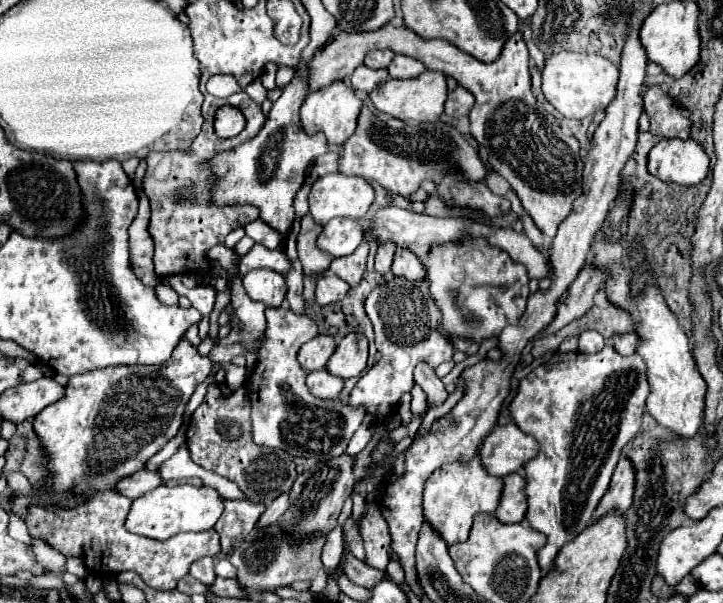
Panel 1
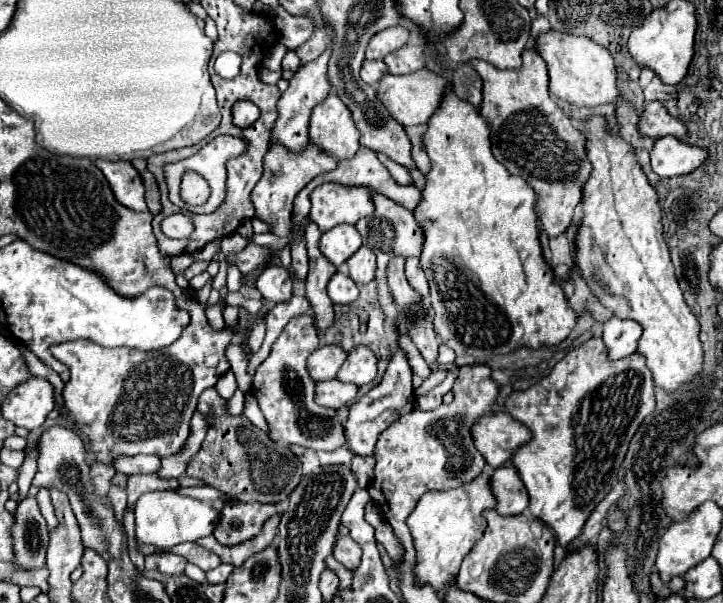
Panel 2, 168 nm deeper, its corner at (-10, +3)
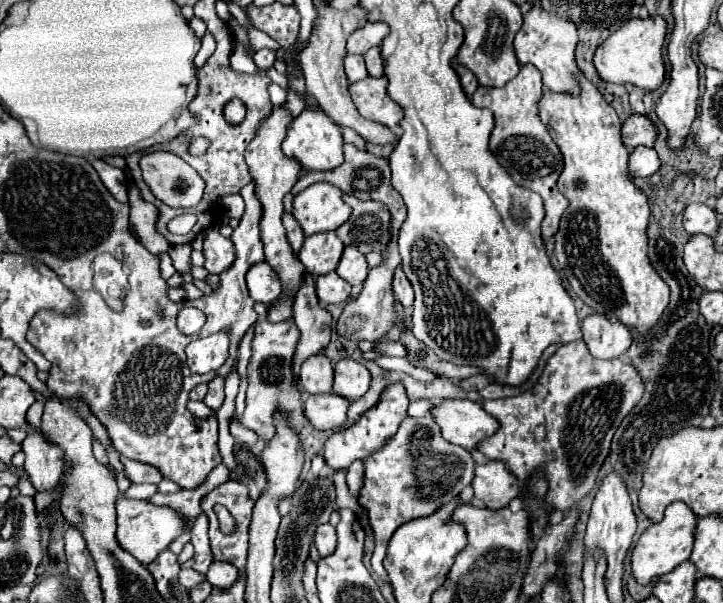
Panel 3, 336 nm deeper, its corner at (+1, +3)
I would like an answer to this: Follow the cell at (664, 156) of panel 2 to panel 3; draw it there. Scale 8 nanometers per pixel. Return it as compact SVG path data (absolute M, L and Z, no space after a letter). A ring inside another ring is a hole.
M638 146L630 152L630 160L628 160L630 178L652 176L658 168L660 168L660 160L658 160L658 154L656 154L654 148Z

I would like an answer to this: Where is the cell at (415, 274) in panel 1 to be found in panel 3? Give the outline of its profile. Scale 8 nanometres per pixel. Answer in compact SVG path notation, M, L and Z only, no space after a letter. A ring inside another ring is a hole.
M400 266L396 268L396 274L394 274L394 296L404 308L410 308L414 302L414 290L412 290L406 274L400 270Z

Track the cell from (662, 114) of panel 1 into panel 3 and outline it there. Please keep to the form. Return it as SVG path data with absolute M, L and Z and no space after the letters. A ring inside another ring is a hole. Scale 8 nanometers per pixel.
M632 114L624 126L622 126L622 142L628 148L636 148L636 146L648 146L652 148L656 140L656 128L652 126L652 122L646 116L636 116Z

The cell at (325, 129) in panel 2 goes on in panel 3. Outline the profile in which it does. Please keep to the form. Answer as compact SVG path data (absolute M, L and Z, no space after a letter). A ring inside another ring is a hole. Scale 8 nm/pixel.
M302 110L302 114L296 116L288 126L288 136L282 142L282 154L308 170L332 170L344 162L342 144L344 140L340 128L336 128L322 110Z

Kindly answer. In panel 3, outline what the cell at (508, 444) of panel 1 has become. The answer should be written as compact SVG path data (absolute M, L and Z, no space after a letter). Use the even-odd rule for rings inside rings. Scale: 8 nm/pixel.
M442 400L430 410L442 430L442 436L472 452L476 444L498 430L498 422L472 400Z

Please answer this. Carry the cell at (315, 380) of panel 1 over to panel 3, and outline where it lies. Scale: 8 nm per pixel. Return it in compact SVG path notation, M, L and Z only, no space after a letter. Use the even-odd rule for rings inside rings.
M316 394L304 402L304 412L316 430L340 430L344 428L350 402L338 394Z

